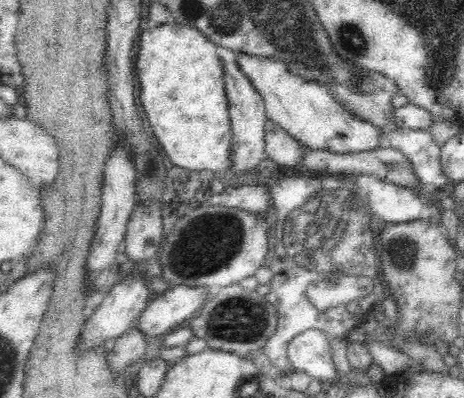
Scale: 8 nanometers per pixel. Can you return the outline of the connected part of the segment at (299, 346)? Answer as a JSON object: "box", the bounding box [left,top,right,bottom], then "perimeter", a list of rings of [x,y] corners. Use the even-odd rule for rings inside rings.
{"box":[287,329,338,381],"perimeter":[[[306,329],[287,344],[287,359],[298,372],[321,381],[334,380],[338,374],[329,342],[320,329]]]}

